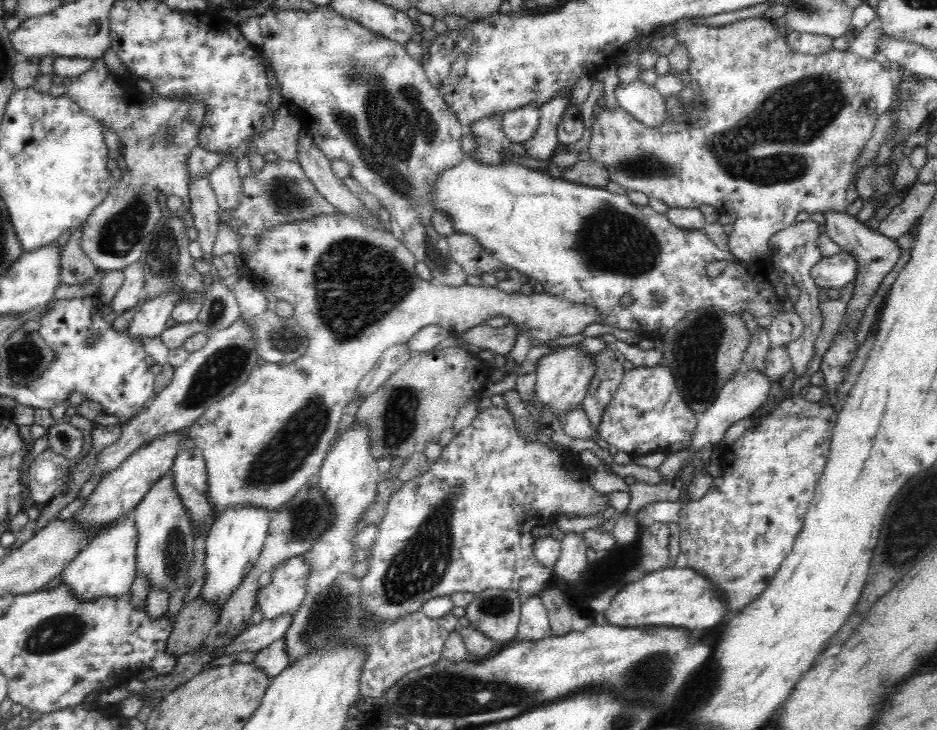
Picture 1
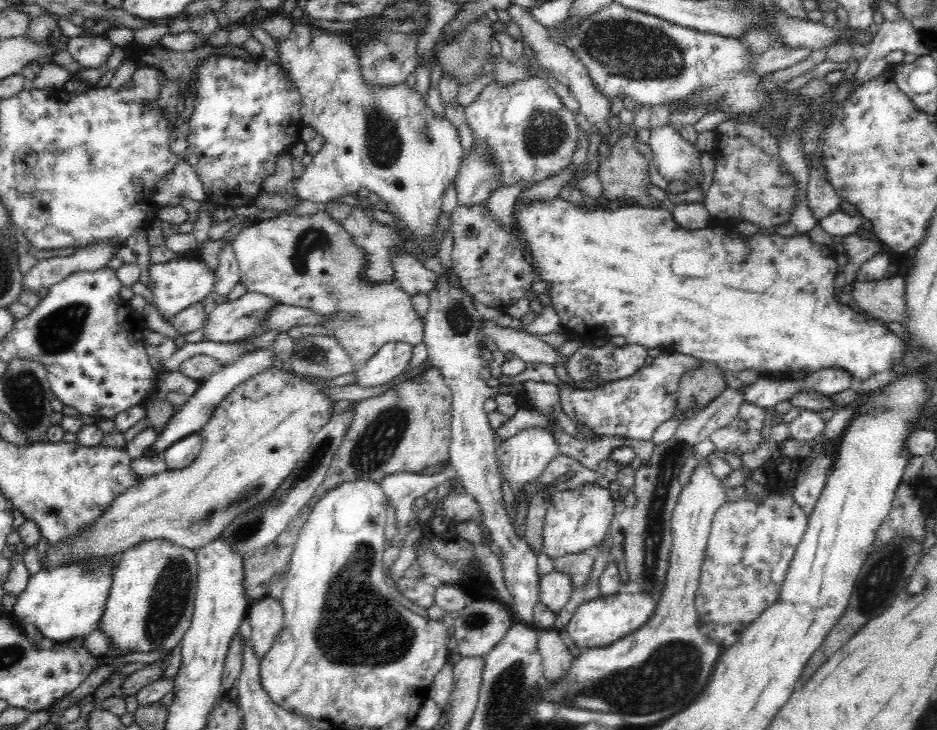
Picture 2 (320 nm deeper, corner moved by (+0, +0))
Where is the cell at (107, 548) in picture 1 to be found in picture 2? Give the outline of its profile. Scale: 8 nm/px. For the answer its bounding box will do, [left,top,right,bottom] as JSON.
[8,566,113,643]

